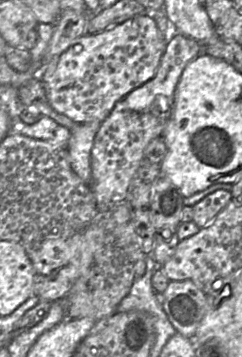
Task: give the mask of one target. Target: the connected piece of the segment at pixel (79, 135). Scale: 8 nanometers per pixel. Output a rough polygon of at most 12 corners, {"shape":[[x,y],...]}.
{"shape":[[77,123],[67,144],[72,170],[89,184],[90,154],[101,125]]}

